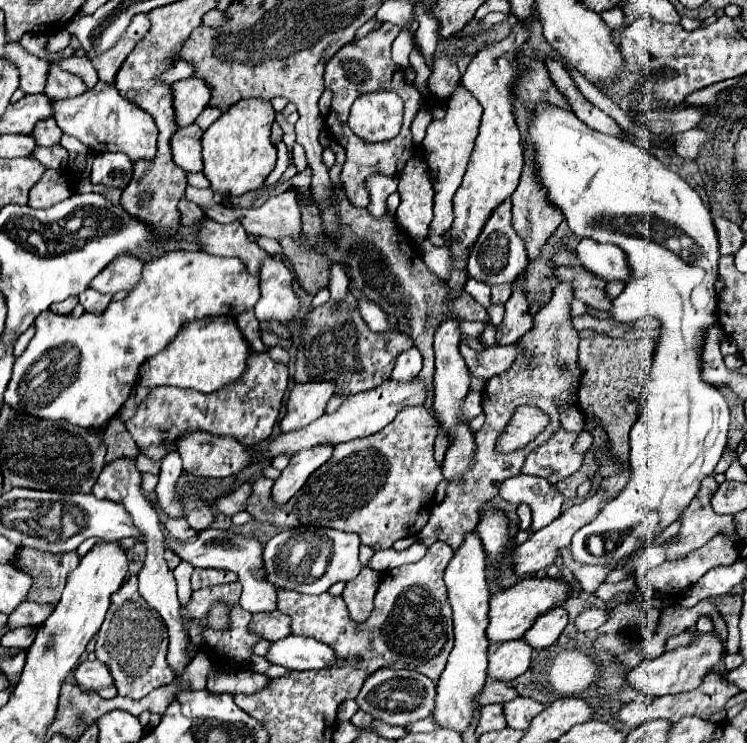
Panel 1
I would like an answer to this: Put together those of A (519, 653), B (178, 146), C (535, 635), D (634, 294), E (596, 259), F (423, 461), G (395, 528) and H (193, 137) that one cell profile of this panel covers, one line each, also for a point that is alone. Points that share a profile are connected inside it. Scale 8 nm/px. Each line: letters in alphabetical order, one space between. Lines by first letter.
A
B H
C
D
E
F G

